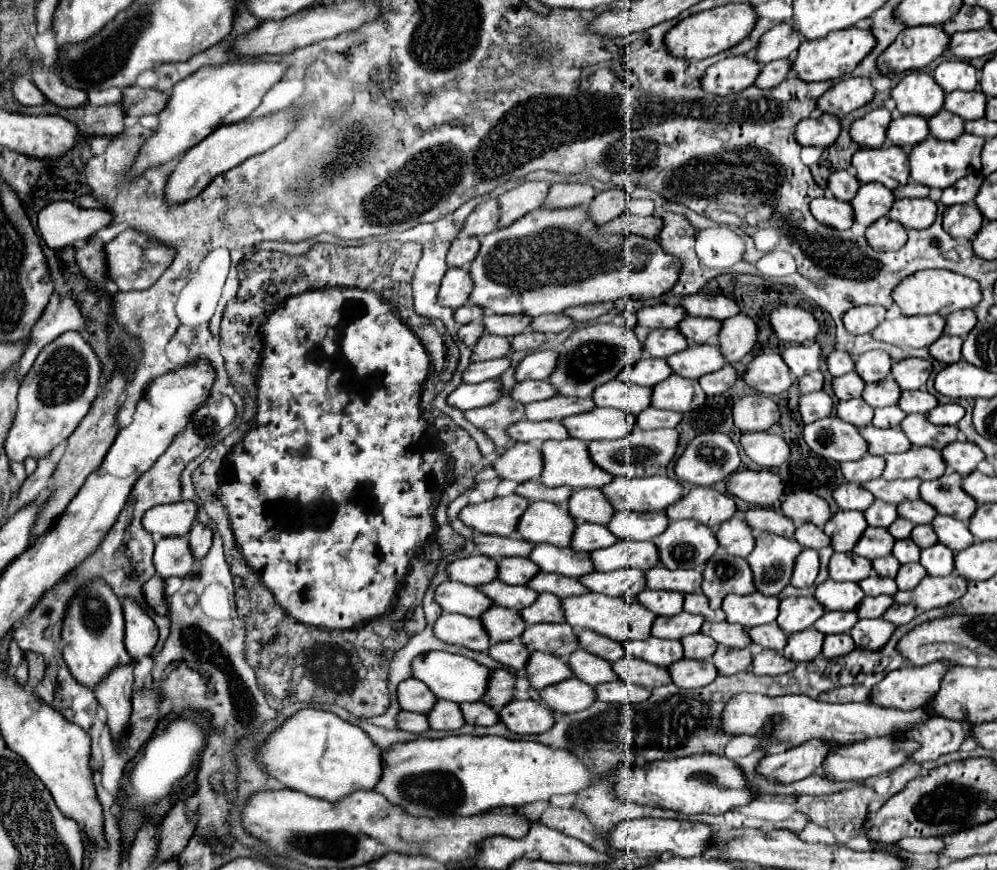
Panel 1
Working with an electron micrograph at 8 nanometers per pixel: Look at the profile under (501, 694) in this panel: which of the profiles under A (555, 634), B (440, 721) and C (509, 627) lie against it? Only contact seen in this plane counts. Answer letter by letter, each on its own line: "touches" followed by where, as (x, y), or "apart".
A: apart
B: apart
C: apart

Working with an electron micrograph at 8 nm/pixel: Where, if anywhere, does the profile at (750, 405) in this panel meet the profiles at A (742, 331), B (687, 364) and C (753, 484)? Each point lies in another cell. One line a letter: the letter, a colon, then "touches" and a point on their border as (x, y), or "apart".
A: apart
B: apart
C: apart

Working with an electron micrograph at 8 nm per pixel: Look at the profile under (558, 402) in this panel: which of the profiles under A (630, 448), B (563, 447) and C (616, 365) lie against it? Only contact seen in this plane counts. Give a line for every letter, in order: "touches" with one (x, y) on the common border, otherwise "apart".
A: apart
B: apart
C: touches (573, 396)

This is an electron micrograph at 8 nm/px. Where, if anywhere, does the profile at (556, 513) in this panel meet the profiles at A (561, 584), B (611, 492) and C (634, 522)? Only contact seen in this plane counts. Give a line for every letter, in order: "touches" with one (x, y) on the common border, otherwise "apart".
A: apart
B: apart
C: apart

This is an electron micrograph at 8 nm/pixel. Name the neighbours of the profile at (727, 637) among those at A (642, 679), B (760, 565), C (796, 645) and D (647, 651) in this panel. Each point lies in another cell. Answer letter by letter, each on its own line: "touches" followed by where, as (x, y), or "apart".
A: apart
B: apart
C: apart
D: apart

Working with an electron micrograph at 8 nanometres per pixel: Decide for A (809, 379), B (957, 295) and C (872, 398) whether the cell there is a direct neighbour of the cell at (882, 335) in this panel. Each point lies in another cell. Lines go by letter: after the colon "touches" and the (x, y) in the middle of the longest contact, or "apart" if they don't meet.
A: apart
B: touches (924, 314)
C: apart

